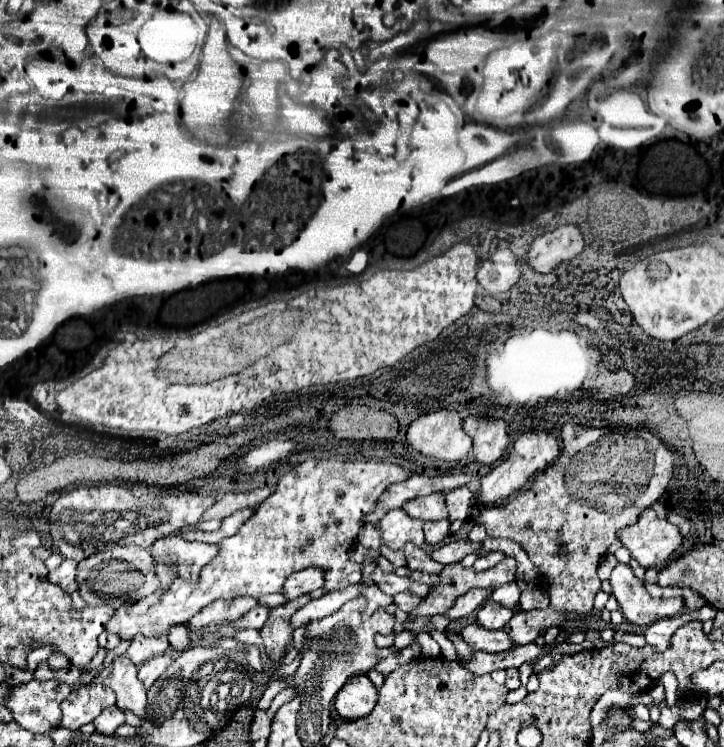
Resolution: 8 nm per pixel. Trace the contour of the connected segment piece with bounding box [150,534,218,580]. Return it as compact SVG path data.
M176 534L158 538L150 546L150 554L154 560L166 560L168 556L174 556L174 560L166 562L166 566L176 570L176 576L182 580L198 580L200 570L216 556L216 550L216 544L188 542Z

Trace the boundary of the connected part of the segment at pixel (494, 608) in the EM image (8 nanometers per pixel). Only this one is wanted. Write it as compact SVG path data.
M486 600L480 608L478 608L478 622L484 624L484 628L488 630L498 630L504 628L504 624L514 616L514 612L494 600Z

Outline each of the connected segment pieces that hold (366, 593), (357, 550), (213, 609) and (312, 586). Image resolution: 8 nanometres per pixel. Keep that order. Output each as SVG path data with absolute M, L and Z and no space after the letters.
M364 586L362 596L368 598L368 606L366 606L366 612L364 614L372 614L376 608L382 608L382 606L392 604L392 596L384 594L378 586Z
M354 544L354 548L350 548L348 550L348 556L350 556L350 560L354 560L354 562L362 562L364 560L364 556L374 556L374 558L378 558L380 556L380 552L378 550L372 550L372 548L364 548L362 544Z
M234 598L234 600L216 600L208 606L204 606L192 620L188 620L184 626L188 630L200 630L210 624L218 624L224 620L238 620L244 614L248 614L252 608L258 606L256 598Z
M306 568L300 572L294 572L286 584L284 584L284 592L288 602L302 596L302 594L310 594L318 588L324 586L324 570L322 568Z

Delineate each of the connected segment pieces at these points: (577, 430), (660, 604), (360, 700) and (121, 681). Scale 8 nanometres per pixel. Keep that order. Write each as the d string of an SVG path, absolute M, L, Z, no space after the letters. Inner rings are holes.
M566 424L562 426L560 434L562 454L546 470L538 472L526 490L502 504L482 508L476 520L486 526L488 536L510 538L524 546L530 560L546 576L546 590L554 610L584 616L592 610L594 596L600 590L600 578L596 574L600 558L608 552L608 546L618 540L616 532L620 528L636 524L638 516L666 494L668 482L674 474L674 454L646 430L584 428L578 424ZM560 544L568 546L566 562L558 562Z
M618 564L610 576L612 592L626 620L638 626L650 626L660 618L676 616L684 610L684 598L652 598L642 580L638 580L628 564Z
M360 674L360 676L352 676L342 686L342 690L336 694L334 706L344 720L358 720L372 712L376 700L378 694L374 684L368 680L366 674Z
M114 658L114 668L110 672L110 676L104 680L104 686L112 688L116 694L116 706L120 710L130 710L136 716L140 716L142 720L154 722L148 712L146 712L146 704L148 704L148 696L146 696L146 688L144 684L140 684L136 672L138 668L128 660L128 658Z

